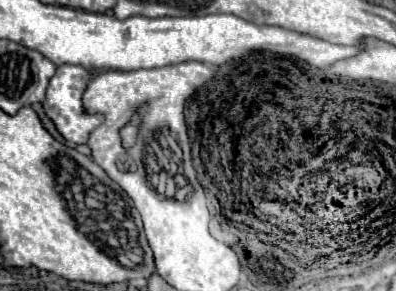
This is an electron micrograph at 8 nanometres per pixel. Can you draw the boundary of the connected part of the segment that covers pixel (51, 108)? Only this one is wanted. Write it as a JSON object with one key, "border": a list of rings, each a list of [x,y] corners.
{"border":[[[61,65],[61,67],[57,67],[57,73],[51,77],[49,87],[47,87],[47,97],[43,101],[45,113],[55,121],[59,133],[67,141],[71,141],[75,145],[87,143],[89,133],[103,123],[103,117],[101,115],[85,115],[83,113],[81,95],[83,95],[83,91],[85,91],[85,87],[87,87],[87,83],[89,83],[91,77],[93,77],[93,73],[87,71],[87,69],[83,69],[83,67],[77,67],[77,65]]]}

